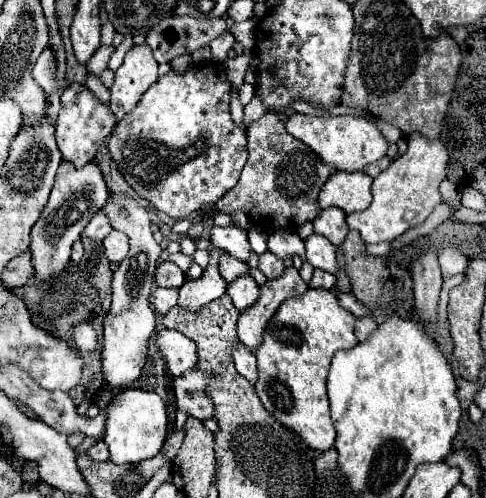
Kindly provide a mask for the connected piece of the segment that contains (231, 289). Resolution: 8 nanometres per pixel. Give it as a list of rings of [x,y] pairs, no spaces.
[[[248,275],[248,277],[238,277],[236,281],[232,281],[232,285],[228,285],[228,295],[234,301],[234,307],[238,311],[246,311],[248,307],[252,307],[258,301],[258,283]]]

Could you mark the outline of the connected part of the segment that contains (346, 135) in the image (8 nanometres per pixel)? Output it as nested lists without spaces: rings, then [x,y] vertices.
[[[292,113],[288,115],[286,129],[288,133],[294,133],[302,143],[306,143],[314,153],[318,153],[324,163],[346,173],[362,171],[366,165],[382,159],[388,147],[388,141],[384,139],[376,123],[362,117],[352,117],[352,115],[318,119],[318,117],[310,117],[302,113]]]

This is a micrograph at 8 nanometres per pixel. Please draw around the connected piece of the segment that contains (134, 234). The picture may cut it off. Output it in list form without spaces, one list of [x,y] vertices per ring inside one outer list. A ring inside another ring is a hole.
[[[112,191],[104,207],[100,209],[110,219],[110,225],[116,231],[122,231],[130,239],[130,251],[120,261],[112,279],[112,307],[104,319],[104,351],[102,351],[102,373],[104,381],[114,389],[124,389],[136,381],[146,365],[146,351],[150,345],[150,337],[154,335],[154,315],[150,307],[152,295],[152,277],[156,269],[156,261],[162,253],[160,243],[152,237],[150,215],[138,199]]]

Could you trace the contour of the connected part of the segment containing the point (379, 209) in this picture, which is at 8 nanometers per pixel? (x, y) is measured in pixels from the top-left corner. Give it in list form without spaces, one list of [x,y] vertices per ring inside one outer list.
[[[420,133],[408,135],[406,155],[394,159],[388,169],[384,169],[372,183],[372,203],[368,209],[346,215],[350,229],[356,229],[364,243],[394,241],[398,235],[410,227],[420,225],[432,213],[432,209],[442,201],[438,185],[446,177],[448,151],[440,139],[426,141]]]

